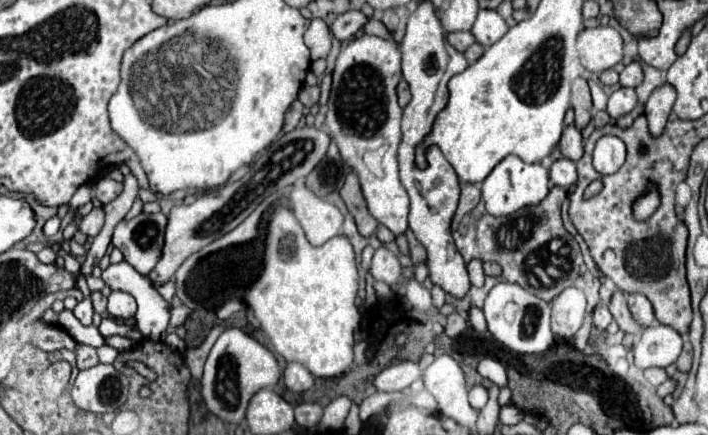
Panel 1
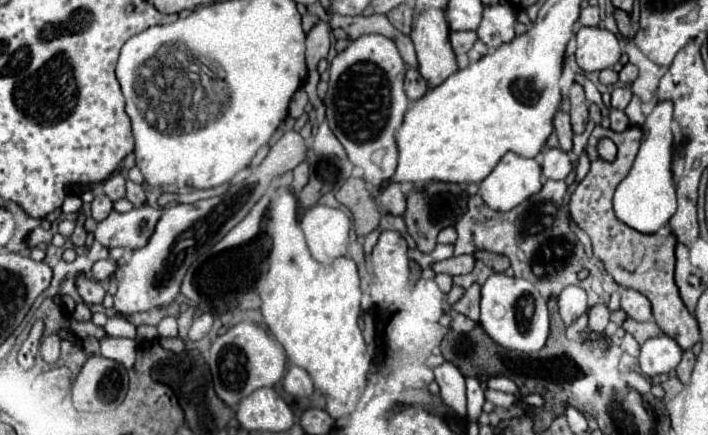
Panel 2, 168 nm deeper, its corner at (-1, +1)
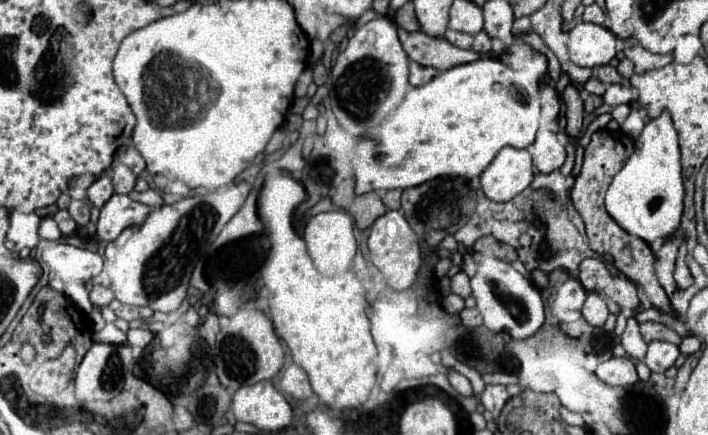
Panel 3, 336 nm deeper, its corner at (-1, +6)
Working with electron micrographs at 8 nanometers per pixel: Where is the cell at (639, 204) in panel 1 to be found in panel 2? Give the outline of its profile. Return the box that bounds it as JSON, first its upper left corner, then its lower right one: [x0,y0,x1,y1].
[614,100,676,234]

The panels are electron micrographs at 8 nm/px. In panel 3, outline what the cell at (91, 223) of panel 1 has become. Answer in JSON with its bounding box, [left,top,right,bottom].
[88,175,112,207]

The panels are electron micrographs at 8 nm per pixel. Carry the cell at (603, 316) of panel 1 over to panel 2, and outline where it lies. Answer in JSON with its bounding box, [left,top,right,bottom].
[588,304,610,332]

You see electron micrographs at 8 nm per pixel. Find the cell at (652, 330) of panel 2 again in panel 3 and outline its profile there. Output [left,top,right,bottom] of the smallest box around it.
[640,323,682,345]

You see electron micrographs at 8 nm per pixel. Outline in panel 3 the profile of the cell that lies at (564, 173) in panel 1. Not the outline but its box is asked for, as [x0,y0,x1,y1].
[530,129,566,173]

